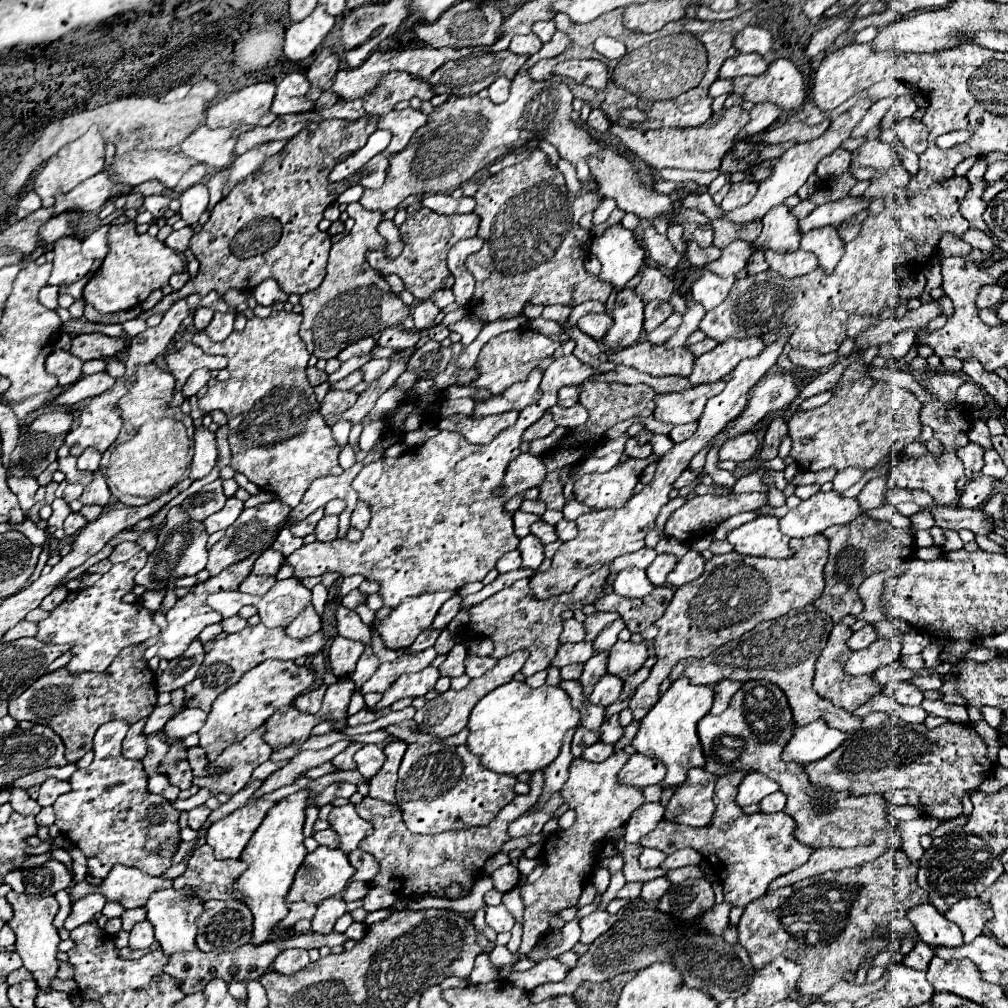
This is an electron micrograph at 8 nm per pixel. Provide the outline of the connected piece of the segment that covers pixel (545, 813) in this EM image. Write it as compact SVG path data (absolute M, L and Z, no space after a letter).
M555 794L543 810L539 812L533 812L533 814L525 814L525 816L519 816L515 822L509 824L509 838L515 840L515 838L523 838L523 836L531 836L531 834L539 834L543 824L551 818L551 814L563 804L561 800L561 794Z

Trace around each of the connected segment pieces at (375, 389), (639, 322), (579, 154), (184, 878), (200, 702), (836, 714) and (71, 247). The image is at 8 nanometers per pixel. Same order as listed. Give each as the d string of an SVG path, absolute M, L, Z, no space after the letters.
M395 352L393 362L391 362L391 368L389 368L381 378L373 380L371 386L369 386L365 392L359 394L357 402L355 402L347 412L333 414L333 416L325 416L325 422L327 422L329 426L333 426L333 424L337 424L339 420L347 420L349 424L357 424L357 422L365 420L365 416L367 416L367 414L371 412L371 408L375 406L377 398L405 372L405 364L407 364L407 362L403 360L403 356L405 356L403 352Z
M625 288L617 294L613 322L613 328L605 336L611 350L637 342L643 328L643 300L635 290Z
M555 32L553 38L543 44L543 48L525 62L525 66L519 70L519 74L513 78L511 94L503 104L493 104L489 98L479 96L463 96L463 98L449 98L441 106L437 106L429 114L429 122L421 126L405 146L405 150L397 152L389 158L389 174L385 178L385 184L379 190L365 190L361 196L361 206L365 210L381 210L387 212L391 208L397 208L409 194L417 196L429 196L429 194L441 194L441 192L453 192L463 182L473 180L473 176L499 160L501 156L507 156L521 146L525 146L529 140L539 138L545 140L551 134L551 144L559 150L561 158L577 164L581 160L589 160L591 156L601 158L603 148L601 144L583 128L575 126L569 120L571 114L571 102L573 94L571 90L557 82L557 80L543 80L535 82L527 76L527 68L533 66L533 62L541 58L553 58L561 54L569 46L569 38L563 32Z
M207 844L197 848L189 858L187 870L175 878L175 888L191 888L201 900L221 898L221 900L237 900L233 892L233 880L245 870L241 860L217 860L213 856L213 848Z
M257 624L257 626L245 626L243 630L229 634L225 638L217 638L213 642L205 644L205 660L199 668L199 674L195 676L193 682L189 682L185 686L185 706L199 706L205 712L211 710L213 700L227 690L229 686L233 686L247 670L251 670L253 666L261 664L263 660L269 658L279 658L279 660L295 660L299 656L313 656L319 650L323 650L325 646L325 634L319 630L309 638L289 638L285 634L285 628L277 626L277 628L267 628L265 624Z
M807 604L803 608L797 608L777 620L767 620L757 624L753 630L745 632L741 638L717 648L705 658L685 658L681 660L669 680L675 682L681 676L687 676L693 684L715 684L719 680L753 680L753 678L763 678L771 680L777 686L783 688L787 694L791 708L793 708L793 718L797 720L797 726L805 726L813 720L825 718L829 726L841 728L845 732L857 732L861 730L863 718L847 712L845 708L833 706L829 700L821 698L813 690L813 676L815 676L815 662L825 648L827 636L833 628L833 622L829 614L817 610L813 604Z
M75 236L59 238L53 244L53 272L49 276L51 286L63 286L73 284L81 280L93 266L93 260L85 258L81 254L81 240Z

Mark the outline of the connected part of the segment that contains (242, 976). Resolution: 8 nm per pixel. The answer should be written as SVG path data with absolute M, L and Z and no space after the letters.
M307 932L307 934L295 934L295 936L289 936L289 938L283 938L283 940L271 940L271 942L265 942L261 946L255 946L255 944L245 944L241 948L235 948L235 950L229 950L229 952L201 952L201 950L191 950L191 952L175 952L169 962L165 964L165 972L171 976L171 978L177 978L181 980L181 992L183 994L195 994L195 992L201 992L207 982L211 982L213 978L221 978L225 982L247 982L247 980L257 980L259 976L263 976L269 966L273 964L273 960L287 948L303 948L303 950L311 950L311 948L321 948L321 946L333 946L333 944L343 944L347 940L345 934L315 934L315 932Z

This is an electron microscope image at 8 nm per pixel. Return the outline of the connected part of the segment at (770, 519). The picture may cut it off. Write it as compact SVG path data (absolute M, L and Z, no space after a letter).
M759 516L727 534L727 540L735 546L735 552L743 556L767 556L767 558L791 558L793 548L789 546L789 536L779 530L779 518L775 516Z

